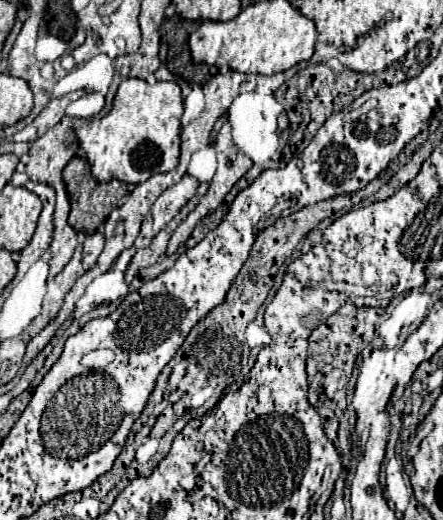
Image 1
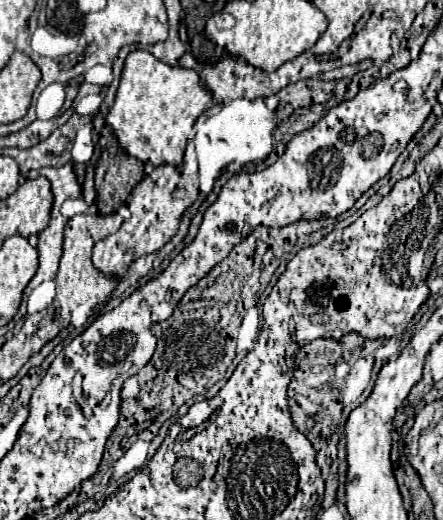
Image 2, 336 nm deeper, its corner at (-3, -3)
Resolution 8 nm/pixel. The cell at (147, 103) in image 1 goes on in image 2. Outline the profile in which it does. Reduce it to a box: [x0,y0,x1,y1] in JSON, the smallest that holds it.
[106,49,212,165]

